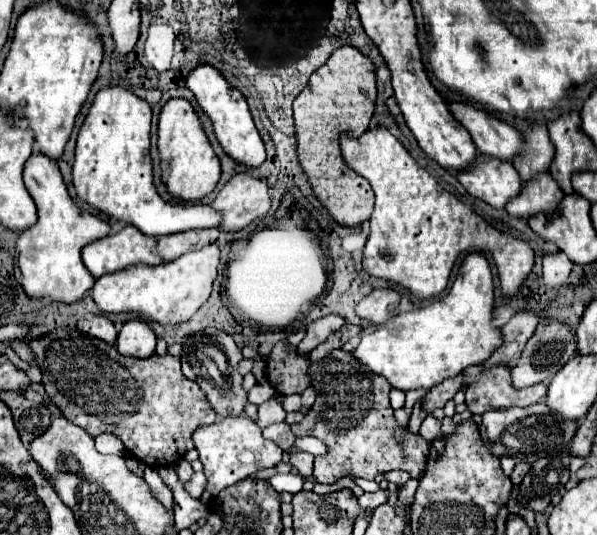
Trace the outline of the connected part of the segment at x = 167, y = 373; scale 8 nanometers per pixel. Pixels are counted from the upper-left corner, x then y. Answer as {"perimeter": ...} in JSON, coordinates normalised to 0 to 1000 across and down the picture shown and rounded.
{"perimeter":[[[89,617],[49,643],[49,650],[62,665],[62,680],[72,699],[72,721],[82,744],[95,755],[106,778],[136,796],[156,819],[179,807],[209,830],[213,845],[236,860],[246,871],[283,871],[307,856],[320,837],[323,822],[320,811],[343,793],[357,793],[363,785],[357,763],[343,748],[343,736],[303,695],[300,669],[276,662],[276,665],[250,665],[243,673],[203,665],[189,643],[179,643],[162,632],[149,632],[132,617]]]}

